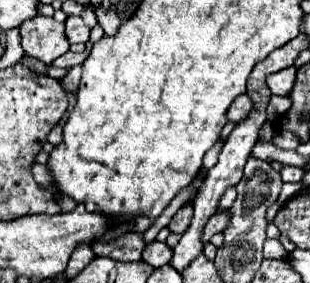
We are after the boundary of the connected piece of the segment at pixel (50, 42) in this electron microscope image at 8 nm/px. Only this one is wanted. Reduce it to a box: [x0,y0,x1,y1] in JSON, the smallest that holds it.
[21,17,69,65]

